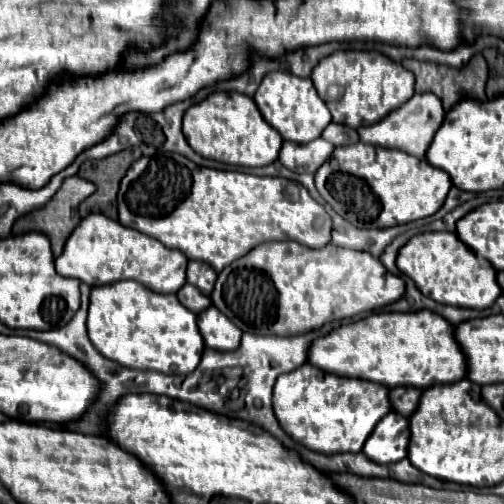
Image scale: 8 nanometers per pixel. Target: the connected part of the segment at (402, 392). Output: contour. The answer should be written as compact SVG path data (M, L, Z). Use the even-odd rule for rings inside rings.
M398 386L398 388L390 390L390 406L400 416L410 416L418 404L420 394L422 394L422 390L418 390L418 388Z

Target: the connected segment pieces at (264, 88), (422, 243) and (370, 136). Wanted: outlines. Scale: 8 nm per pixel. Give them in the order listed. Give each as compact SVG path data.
M270 72L264 76L260 88L254 94L254 102L262 112L264 120L280 132L284 140L306 144L308 140L316 140L322 130L332 122L332 116L326 104L320 100L310 78L298 78L286 72Z
M426 232L410 238L408 244L400 248L396 266L402 274L414 280L426 298L432 298L440 304L484 310L500 296L494 266L468 250L468 246L452 232Z
M426 92L426 94L414 94L406 104L402 104L400 108L390 112L380 122L376 122L372 126L362 126L358 130L358 134L360 134L360 142L364 142L364 144L382 146L382 148L396 148L406 154L418 156L422 160L426 156L426 150L428 150L436 130L442 124L442 120L444 120L444 108L442 108L440 98Z

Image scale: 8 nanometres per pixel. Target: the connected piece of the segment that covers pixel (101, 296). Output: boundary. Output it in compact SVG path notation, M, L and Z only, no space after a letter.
M134 280L92 288L86 328L94 348L126 368L190 374L196 370L204 352L196 314L184 308L176 294L156 294Z

